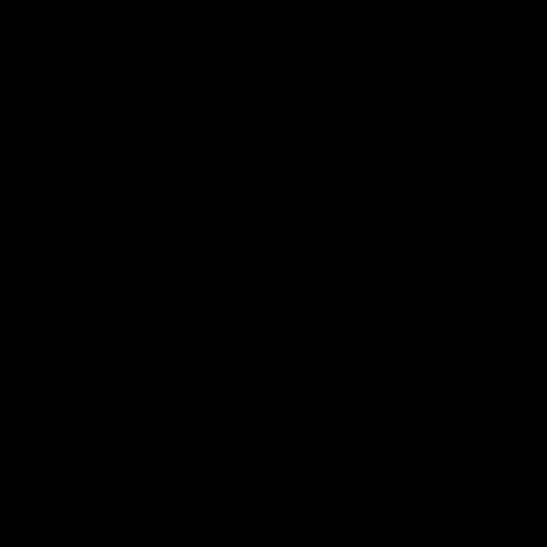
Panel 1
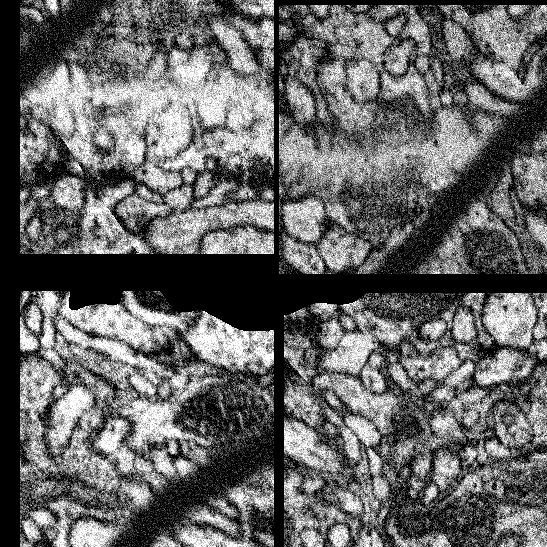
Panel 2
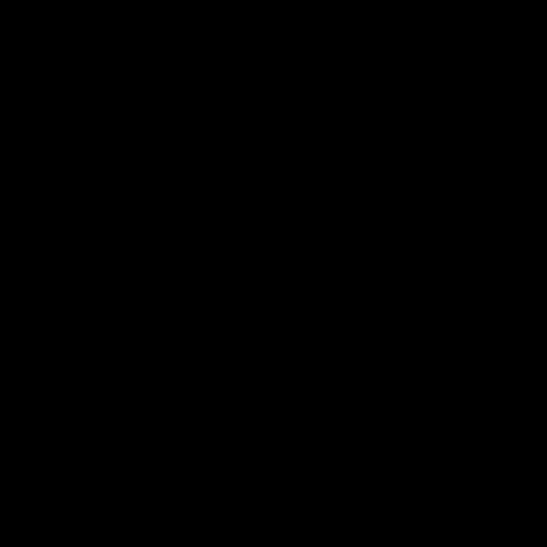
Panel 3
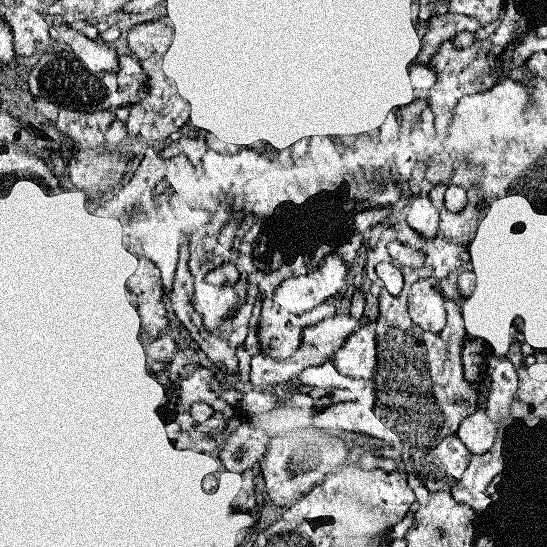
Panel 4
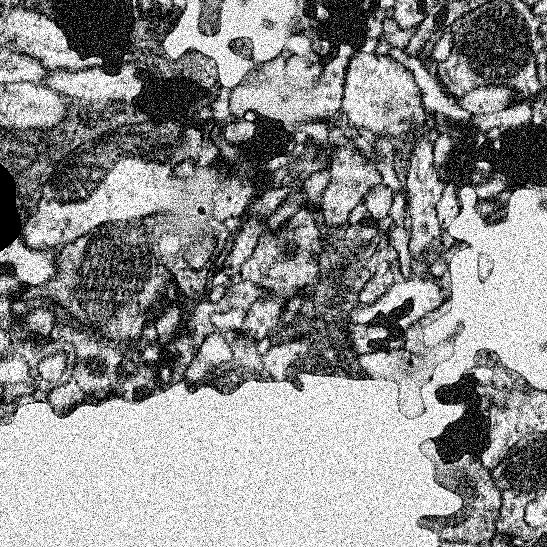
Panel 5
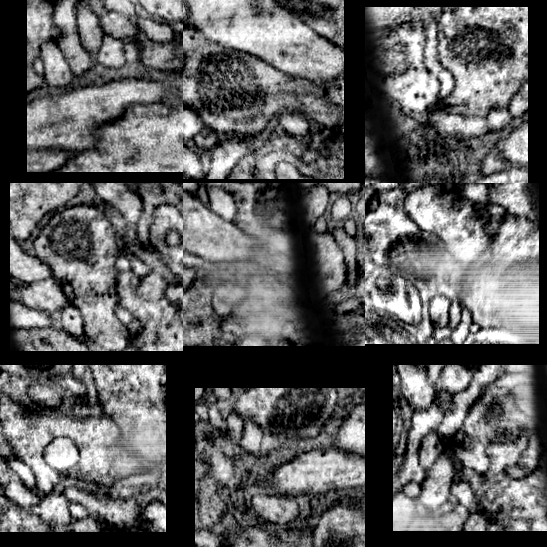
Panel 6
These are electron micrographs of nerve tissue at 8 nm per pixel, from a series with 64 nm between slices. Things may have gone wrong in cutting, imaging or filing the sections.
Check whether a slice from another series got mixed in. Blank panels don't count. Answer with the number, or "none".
none

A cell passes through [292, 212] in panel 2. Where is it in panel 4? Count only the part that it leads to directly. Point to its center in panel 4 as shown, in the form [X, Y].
[479, 434]

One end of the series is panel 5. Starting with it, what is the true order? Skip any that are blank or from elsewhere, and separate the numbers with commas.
5, 6, 4, 2

